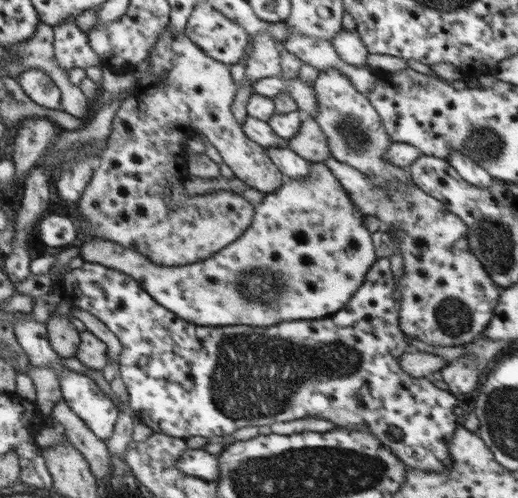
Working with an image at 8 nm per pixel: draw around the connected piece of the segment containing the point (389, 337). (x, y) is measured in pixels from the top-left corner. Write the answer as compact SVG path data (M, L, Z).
M389 257L377 259L365 275L363 284L356 290L356 293L352 294L350 301L340 311L324 318L314 319L314 321L290 321L290 323L272 325L268 329L258 329L258 327L248 327L248 325L232 325L232 327L216 327L216 329L190 325L188 321L180 319L176 314L156 303L156 300L142 289L141 282L136 281L126 273L98 263L84 262L80 269L72 269L70 273L66 273L59 285L62 287L64 300L69 301L73 307L92 313L120 340L122 350L119 355L118 375L126 385L128 404L142 423L146 423L148 427L151 427L153 432L165 433L185 441L194 436L216 439L218 436L230 435L237 429L250 425L262 427L262 425L272 425L273 423L282 423L282 421L302 419L302 417L320 417L320 419L332 421L334 425L350 429L350 431L352 429L370 431L376 439L380 439L380 443L384 447L388 447L400 461L411 468L441 473L447 471L449 465L451 465L448 442L452 440L454 432L458 428L458 416L452 410L458 405L459 401L448 390L436 387L430 381L430 377L412 377L398 365L400 356L406 351L411 351L411 348L410 339L399 327L399 306L394 297L396 285Z

